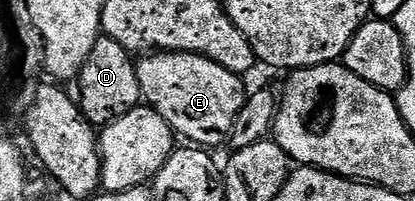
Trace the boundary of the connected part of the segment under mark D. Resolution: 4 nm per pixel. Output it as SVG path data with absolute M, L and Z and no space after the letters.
M100 37L92 47L88 61L84 61L81 71L78 72L76 86L76 99L81 106L82 115L98 129L114 123L124 117L124 113L143 102L138 68L131 52L126 51L124 45L105 37Z

